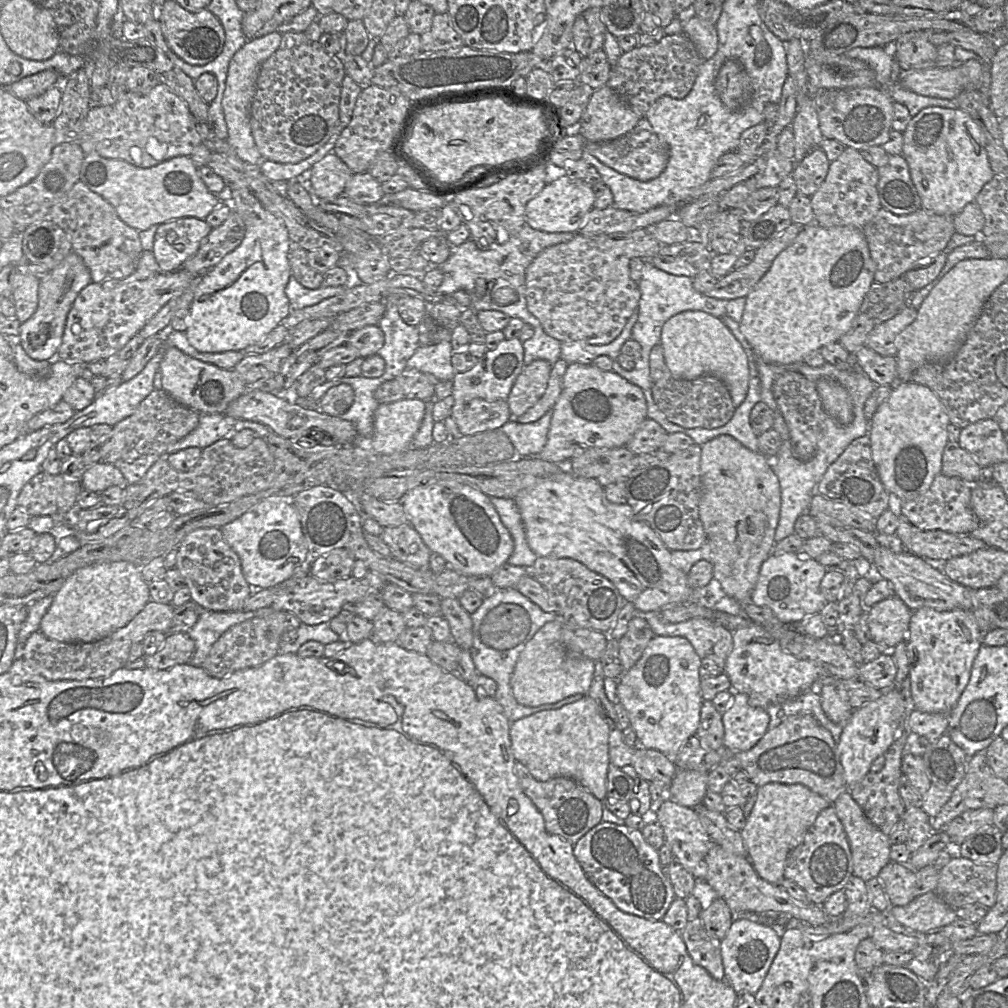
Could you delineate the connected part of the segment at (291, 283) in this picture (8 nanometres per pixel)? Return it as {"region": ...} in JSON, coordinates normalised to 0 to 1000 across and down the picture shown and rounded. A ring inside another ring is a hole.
{"region":[[[289,273],[283,286],[283,292],[287,297],[289,308],[294,308],[314,302],[321,297],[338,292],[342,288],[343,286],[341,284],[320,283],[314,287],[307,287],[300,284],[298,280]]]}

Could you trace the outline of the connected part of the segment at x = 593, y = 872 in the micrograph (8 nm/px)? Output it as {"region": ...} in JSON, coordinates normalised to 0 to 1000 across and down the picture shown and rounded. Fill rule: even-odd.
{"region":[[[596,815],[569,837],[569,848],[585,874],[619,905],[645,913],[656,913],[671,891],[662,867],[658,866],[653,844],[642,836],[634,823]]]}

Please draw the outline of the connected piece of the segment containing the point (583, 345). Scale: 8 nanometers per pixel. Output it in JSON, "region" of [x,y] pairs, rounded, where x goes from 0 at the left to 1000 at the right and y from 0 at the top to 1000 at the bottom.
{"region":[[[632,308],[623,316],[614,333],[601,342],[584,341],[577,337],[557,339],[557,356],[563,361],[587,361],[594,353],[603,353],[608,358],[615,352],[617,342],[625,336],[626,328],[633,316]]]}

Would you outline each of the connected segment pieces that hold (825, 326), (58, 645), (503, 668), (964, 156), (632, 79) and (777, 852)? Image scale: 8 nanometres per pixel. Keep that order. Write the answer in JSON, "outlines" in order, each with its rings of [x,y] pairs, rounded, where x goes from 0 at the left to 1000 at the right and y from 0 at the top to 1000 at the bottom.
{"outlines":[[[[811,221],[800,223],[796,226],[788,239],[769,255],[763,268],[740,294],[738,309],[733,320],[734,328],[744,341],[748,351],[762,360],[785,361],[797,359],[803,350],[812,348],[815,343],[821,340],[831,339],[832,336],[843,326],[847,315],[852,311],[851,309],[857,295],[861,291],[863,284],[868,280],[867,270],[868,261],[863,254],[860,238],[854,226],[848,226],[845,224],[816,225]]],[[[148,596],[125,621],[110,630],[90,638],[64,638],[51,634],[40,625],[32,628],[25,639],[23,655],[33,665],[50,676],[71,676],[86,674],[103,674],[115,665],[123,663],[128,657],[131,639],[141,638],[144,631],[151,626],[170,627],[174,602]]],[[[495,583],[487,591],[480,593],[475,603],[466,610],[469,618],[466,649],[474,668],[493,678],[489,692],[497,699],[503,713],[508,717],[534,706],[534,703],[512,695],[507,683],[507,672],[522,638],[540,619],[553,614],[555,609],[540,607],[511,583]]],[[[919,106],[904,116],[895,133],[894,154],[901,163],[905,181],[914,197],[914,206],[919,209],[945,215],[957,203],[966,200],[974,186],[985,177],[974,129],[961,113],[951,107]]],[[[680,33],[659,35],[647,45],[633,45],[618,52],[606,66],[601,82],[635,115],[639,116],[649,101],[658,94],[677,98],[685,91],[697,58]]],[[[762,777],[751,783],[750,796],[735,829],[742,851],[758,873],[774,878],[783,846],[794,838],[813,807],[824,798],[796,778]]]]}

